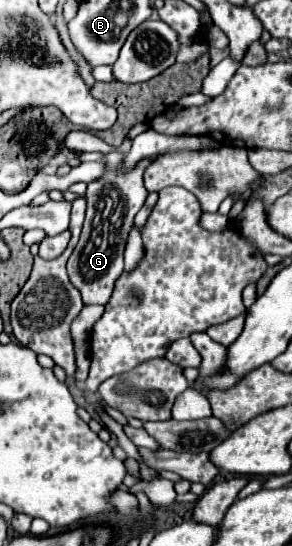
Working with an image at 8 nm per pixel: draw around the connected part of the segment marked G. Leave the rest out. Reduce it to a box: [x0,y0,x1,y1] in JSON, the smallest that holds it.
[67,149,153,305]

